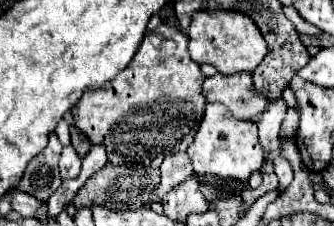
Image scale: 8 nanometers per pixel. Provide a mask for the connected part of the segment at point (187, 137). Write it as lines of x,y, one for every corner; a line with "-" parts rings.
160,24
154,32
148,32
136,52
136,58
128,64
128,70
122,70
112,82
106,84
106,88
90,90
80,98
80,102
70,110
70,124
86,134
90,144
104,144
108,160
114,166
142,164
158,168
168,154
184,152
192,144
206,106
206,98
202,94
204,78
206,76
200,72
200,66
192,62
188,54
188,38
180,30

